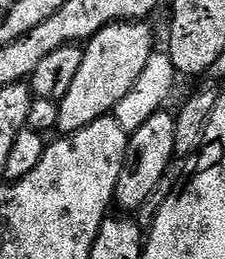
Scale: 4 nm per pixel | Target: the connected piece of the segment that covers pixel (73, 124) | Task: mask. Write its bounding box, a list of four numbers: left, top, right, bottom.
[57,22,157,134]

